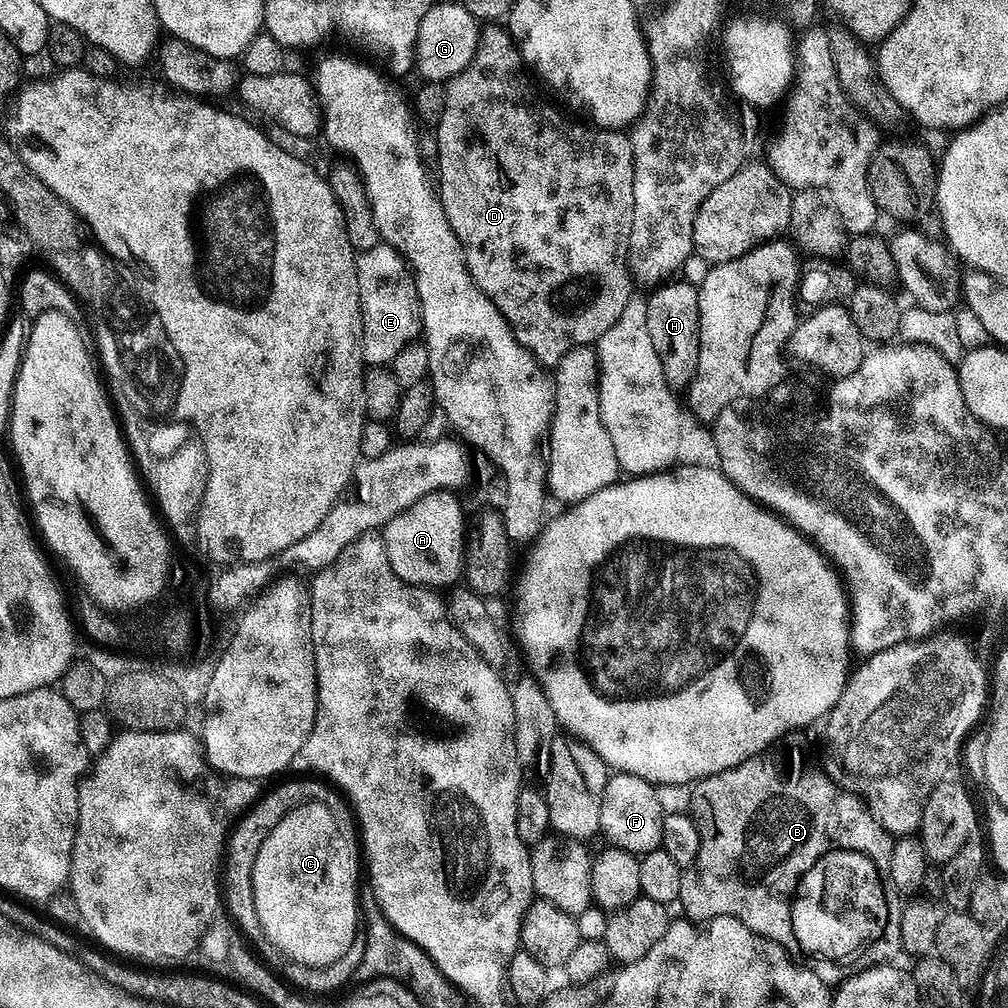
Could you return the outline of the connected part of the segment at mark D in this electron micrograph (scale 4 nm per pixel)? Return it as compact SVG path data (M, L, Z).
M488 26L480 33L480 41L474 50L474 58L470 58L470 62L465 68L447 81L446 87L446 110L442 110L442 118L434 126L436 132L436 160L440 163L440 184L438 180L438 195L440 205L444 208L446 218L450 222L450 226L454 230L454 234L458 238L458 242L464 251L464 264L468 268L468 273L474 278L474 282L482 290L482 294L486 294L486 298L490 298L490 302L494 302L496 309L508 319L508 324L516 333L516 340L519 341L524 348L529 348L533 356L545 366L555 366L572 348L582 348L585 346L595 345L602 334L606 334L606 330L610 330L610 326L614 326L614 322L618 322L618 314L622 314L622 310L626 307L626 302L634 295L634 281L632 274L628 270L628 243L630 242L630 234L632 233L632 223L634 222L634 166L632 165L632 141L623 131L613 130L611 128L602 128L593 126L591 123L579 124L576 120L567 120L558 109L552 104L547 104L542 97L536 93L536 88L532 85L533 77L530 75L529 69L526 67L524 60L520 57L520 47L516 45L512 39L511 32L504 26Z

